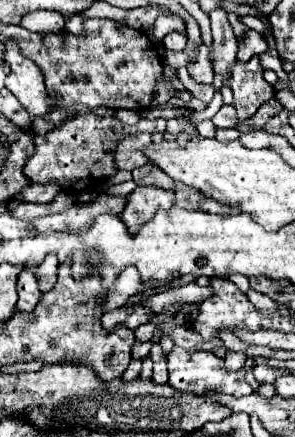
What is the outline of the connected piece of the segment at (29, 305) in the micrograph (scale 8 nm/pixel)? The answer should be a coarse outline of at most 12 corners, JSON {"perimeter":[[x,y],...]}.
{"perimeter":[[28,270],[18,276],[20,312],[34,312],[40,300],[36,276]]}

